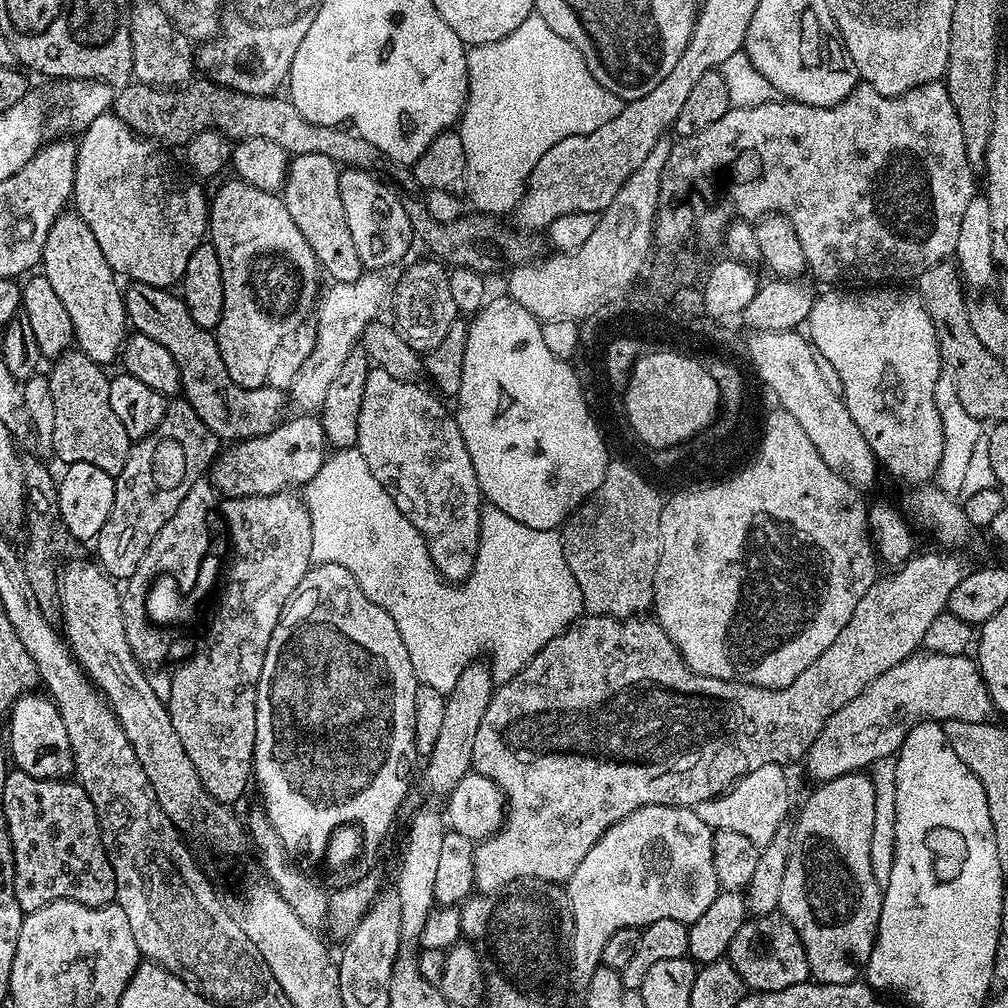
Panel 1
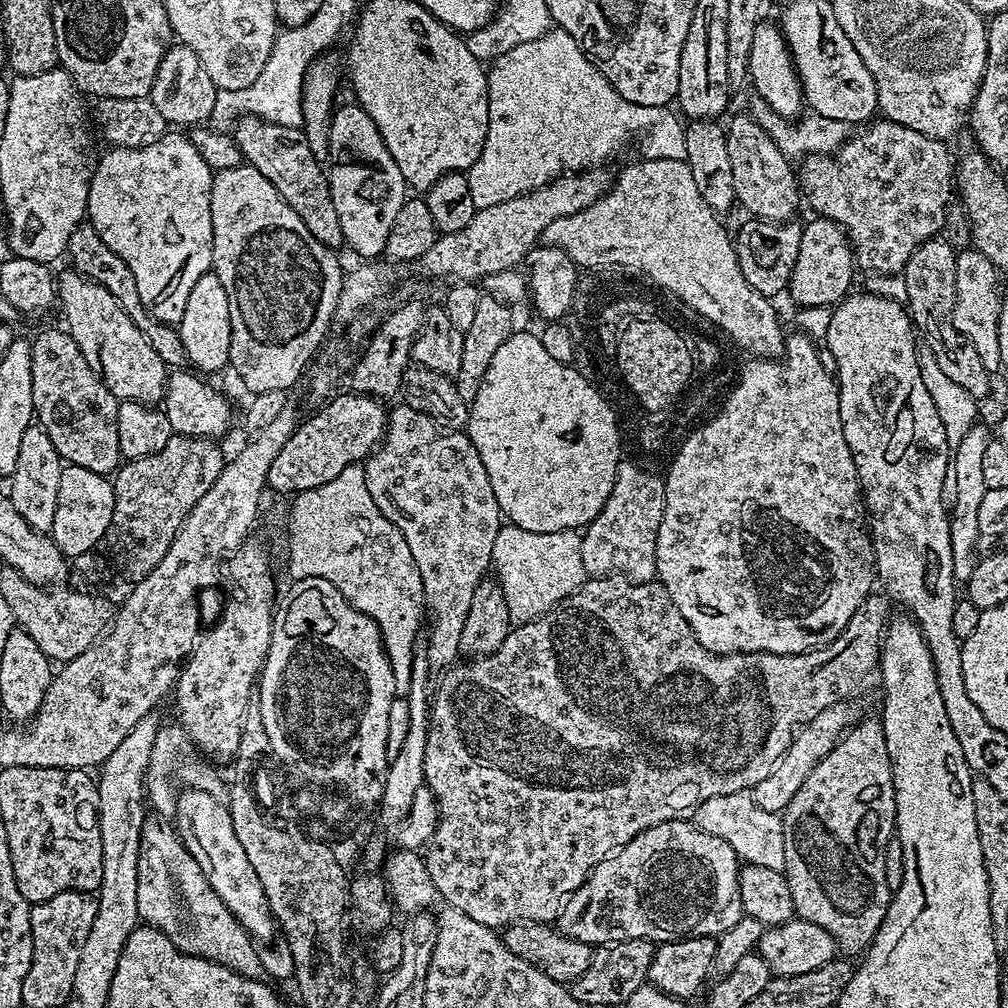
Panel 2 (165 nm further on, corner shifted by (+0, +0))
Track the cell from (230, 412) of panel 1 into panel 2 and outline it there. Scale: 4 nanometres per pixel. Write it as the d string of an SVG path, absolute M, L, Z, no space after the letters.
M87 222L79 224L70 238L66 256L67 259L72 259L71 267L75 271L106 286L106 290L110 290L110 294L114 294L114 298L120 303L122 310L126 310L126 314L136 323L138 330L144 332L150 346L154 346L154 350L162 357L165 365L180 366L185 363L184 346L179 331L173 325L159 324L157 320L153 320L149 316L140 301L138 282L134 282L134 274L130 274L130 266L126 266L126 262L122 262L122 258L118 254L114 254L114 250L110 250L110 246L106 246L106 242L102 242L98 230L94 230L92 225Z

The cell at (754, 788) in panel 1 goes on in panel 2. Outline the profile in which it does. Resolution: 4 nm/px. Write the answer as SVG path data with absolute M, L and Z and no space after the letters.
M751 791L718 794L718 798L706 798L706 802L696 808L694 822L702 830L706 830L706 834L714 834L714 838L730 842L734 854L744 864L766 866L769 870L783 872L786 866L784 821L777 813L762 810Z

